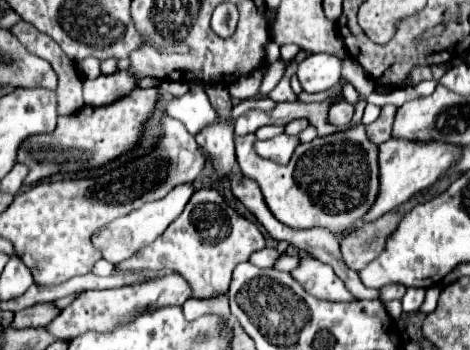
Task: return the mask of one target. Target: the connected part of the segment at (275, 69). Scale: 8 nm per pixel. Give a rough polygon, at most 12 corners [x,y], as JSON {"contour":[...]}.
{"contour":[[284,60],[268,66],[260,94],[268,94],[284,76]]}

